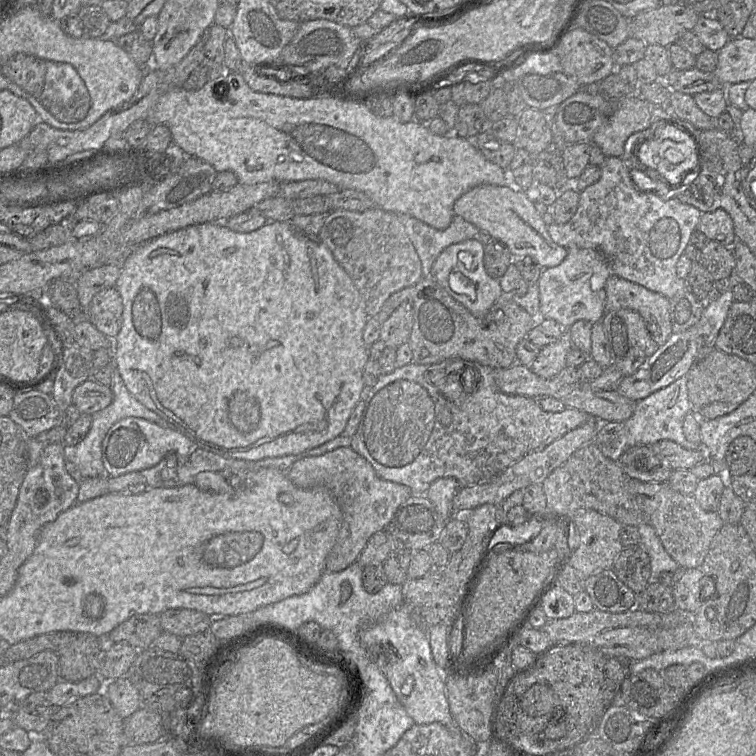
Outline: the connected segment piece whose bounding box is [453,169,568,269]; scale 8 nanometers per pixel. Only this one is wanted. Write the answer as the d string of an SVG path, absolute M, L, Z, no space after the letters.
M505 169L505 181L507 185L503 186L483 184L472 188L455 201L454 215L504 243L513 258L530 256L543 269L558 266L566 258L568 249L551 239L548 226L535 208L532 194L513 186L513 176L508 169Z

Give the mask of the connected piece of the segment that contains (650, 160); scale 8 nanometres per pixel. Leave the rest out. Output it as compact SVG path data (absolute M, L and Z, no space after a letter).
M671 138L643 140L639 142L638 148L637 156L640 162L655 170L651 172L657 171L665 180L671 182L678 181L698 162L687 143Z

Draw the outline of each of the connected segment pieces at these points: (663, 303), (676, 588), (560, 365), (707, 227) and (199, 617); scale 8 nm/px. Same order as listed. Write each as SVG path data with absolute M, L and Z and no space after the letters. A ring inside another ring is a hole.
M611 274L606 281L605 313L629 309L641 315L652 339L663 345L673 333L670 299Z
M701 568L684 570L680 580L671 587L677 609L687 614L694 614L699 609L703 577Z
M564 329L560 338L540 348L540 351L529 366L538 376L551 379L555 377L566 365L566 357L573 344L569 329Z
M723 209L702 213L698 229L709 241L717 241L726 247L732 247L737 241L733 221Z
M172 608L159 616L164 632L185 638L209 629L211 616L186 608Z

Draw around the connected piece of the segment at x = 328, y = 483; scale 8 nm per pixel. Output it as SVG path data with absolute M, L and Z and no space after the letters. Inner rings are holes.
M349 446L339 447L319 456L303 457L292 464L286 475L299 488L325 487L340 507L342 520L336 542L326 557L325 571L338 572L356 562L368 539L374 533L386 529L398 507L413 495L408 486L380 478L371 463Z

